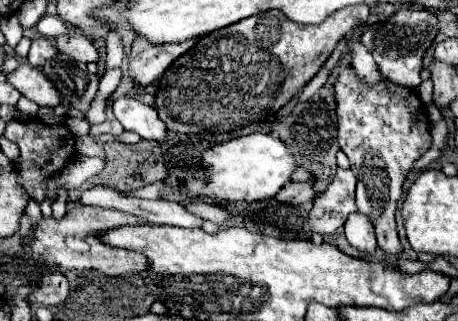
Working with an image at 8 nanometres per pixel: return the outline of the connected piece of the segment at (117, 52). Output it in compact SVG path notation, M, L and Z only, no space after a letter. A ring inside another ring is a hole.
M114 29L105 39L106 43L106 70L119 68L124 59L124 45L120 39L118 29Z

